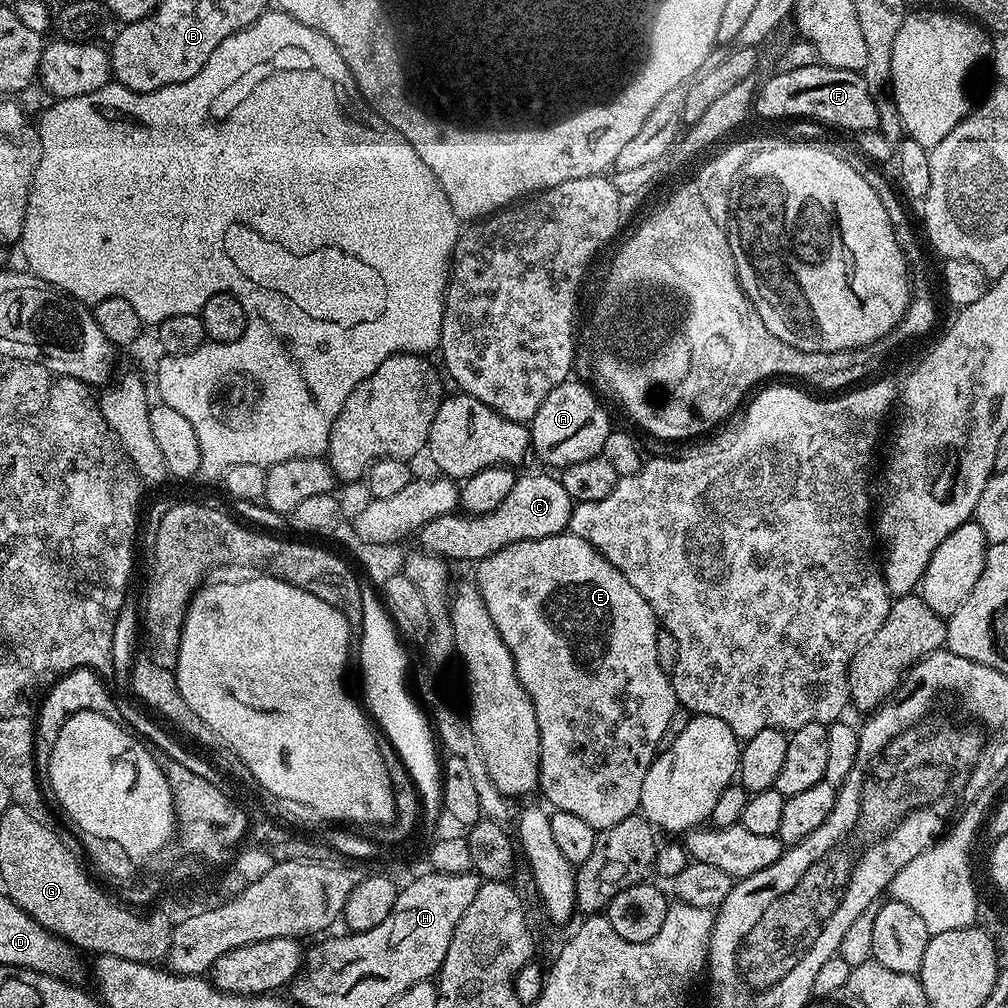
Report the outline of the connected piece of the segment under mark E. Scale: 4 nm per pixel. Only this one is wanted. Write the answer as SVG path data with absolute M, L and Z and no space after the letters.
M561 534L550 538L514 542L479 561L475 568L474 583L480 590L482 602L486 604L490 618L494 618L494 626L498 626L498 634L502 634L502 640L506 642L506 646L514 658L518 678L530 694L536 711L536 721L540 731L540 782L538 788L541 793L544 791L545 798L543 797L543 799L555 811L583 818L597 830L618 826L618 822L622 822L622 818L637 815L642 798L642 782L646 782L646 770L650 770L653 760L658 755L658 749L665 743L666 737L669 735L668 727L671 726L676 712L678 713L676 695L672 689L669 673L664 672L658 664L658 648L655 645L658 631L656 611L648 605L646 598L642 598L642 594L638 594L638 590L634 590L634 586L630 586L630 582L626 582L624 575L603 554L594 546L590 546L590 542L586 542L581 536Z

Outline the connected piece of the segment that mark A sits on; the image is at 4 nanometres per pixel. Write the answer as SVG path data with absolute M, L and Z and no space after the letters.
M576 378L563 380L550 394L546 394L546 402L538 406L538 414L530 421L530 448L544 464L549 464L552 470L566 466L574 466L574 462L586 462L586 458L594 458L603 453L606 438L614 431L614 424L608 421L608 412L600 405L600 400L584 384L579 384Z

